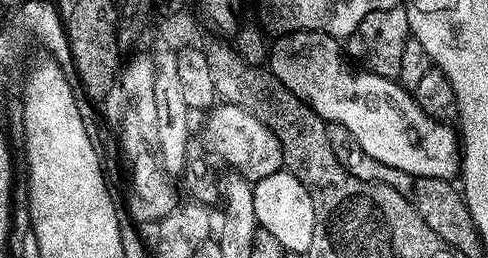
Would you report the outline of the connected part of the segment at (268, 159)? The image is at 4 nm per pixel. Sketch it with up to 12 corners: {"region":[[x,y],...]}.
{"region":[[238,104],[206,122],[219,156],[254,184],[281,171],[279,139]]}

